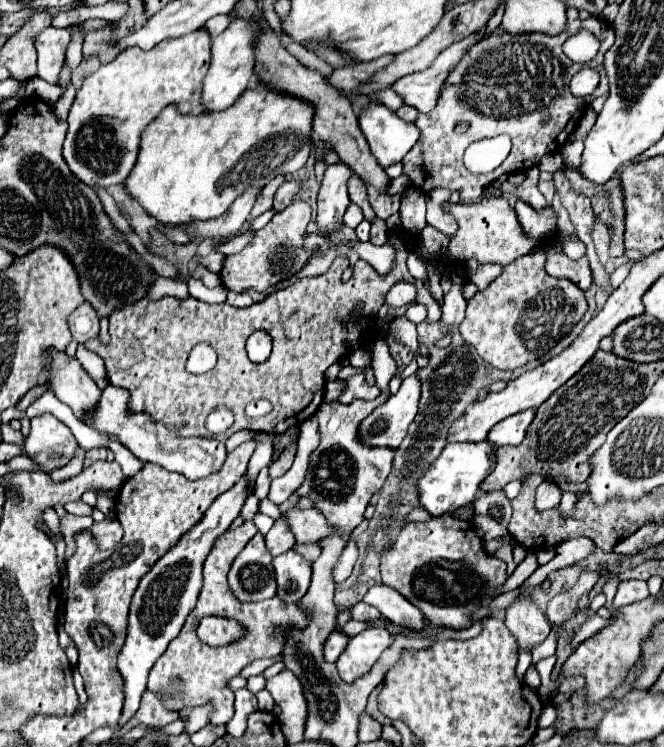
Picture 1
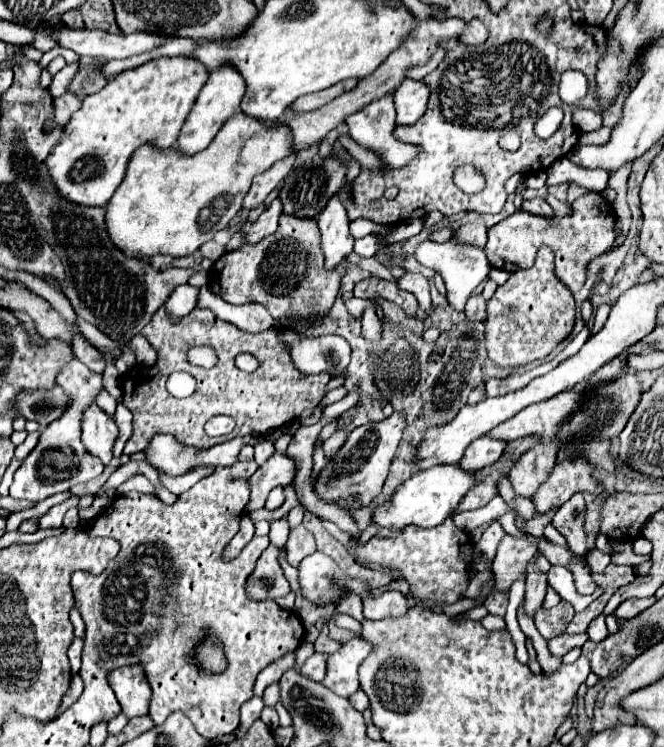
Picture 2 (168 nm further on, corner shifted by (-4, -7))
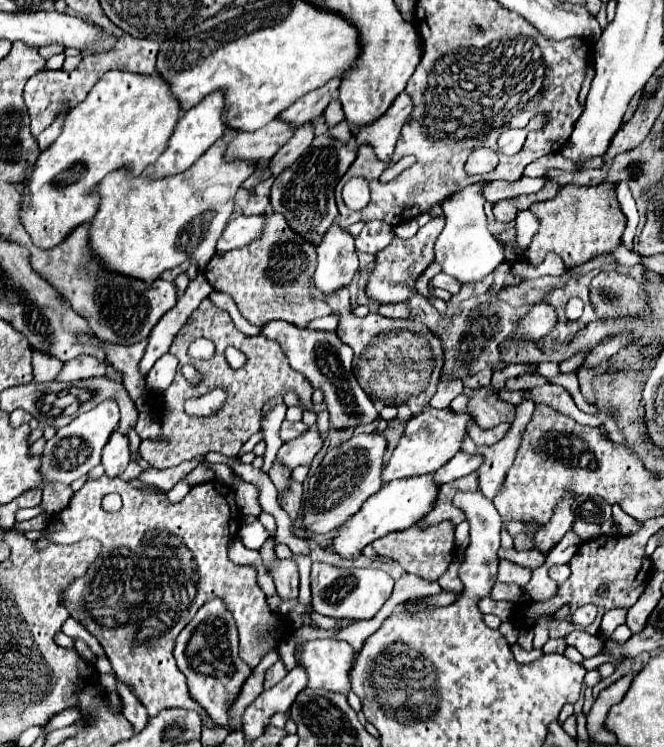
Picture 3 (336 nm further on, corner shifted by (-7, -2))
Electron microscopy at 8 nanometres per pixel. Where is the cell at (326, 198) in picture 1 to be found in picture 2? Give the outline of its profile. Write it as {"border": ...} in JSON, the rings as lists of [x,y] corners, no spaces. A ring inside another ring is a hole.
{"border":[[[333,195],[327,201],[317,221],[321,229],[321,251],[325,255],[325,267],[333,269],[353,251],[353,243],[355,243],[355,239],[349,233],[347,209],[343,207],[339,195]]]}

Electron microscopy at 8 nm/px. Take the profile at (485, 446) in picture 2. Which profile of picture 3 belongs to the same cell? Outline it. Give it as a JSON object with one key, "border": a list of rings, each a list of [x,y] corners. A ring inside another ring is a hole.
{"border":[[[458,452],[446,466],[442,466],[440,470],[436,470],[432,478],[434,478],[436,486],[442,486],[446,482],[458,480],[462,476],[468,476],[468,474],[476,472],[480,464],[482,464],[482,456],[470,456],[470,454]]]}

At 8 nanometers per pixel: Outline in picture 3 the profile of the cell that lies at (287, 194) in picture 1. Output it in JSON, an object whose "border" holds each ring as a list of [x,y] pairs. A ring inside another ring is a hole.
{"border":[[[238,216],[230,220],[216,242],[216,252],[224,254],[258,238],[258,234],[262,234],[262,218],[264,216]]]}

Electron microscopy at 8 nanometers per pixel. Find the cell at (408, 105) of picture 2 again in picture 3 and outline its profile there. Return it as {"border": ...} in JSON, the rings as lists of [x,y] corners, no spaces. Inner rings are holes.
{"border":[[[402,92],[382,118],[368,124],[368,128],[366,126],[352,128],[356,146],[370,146],[380,160],[390,158],[390,154],[394,152],[398,134],[408,116],[410,116],[410,96]]]}

